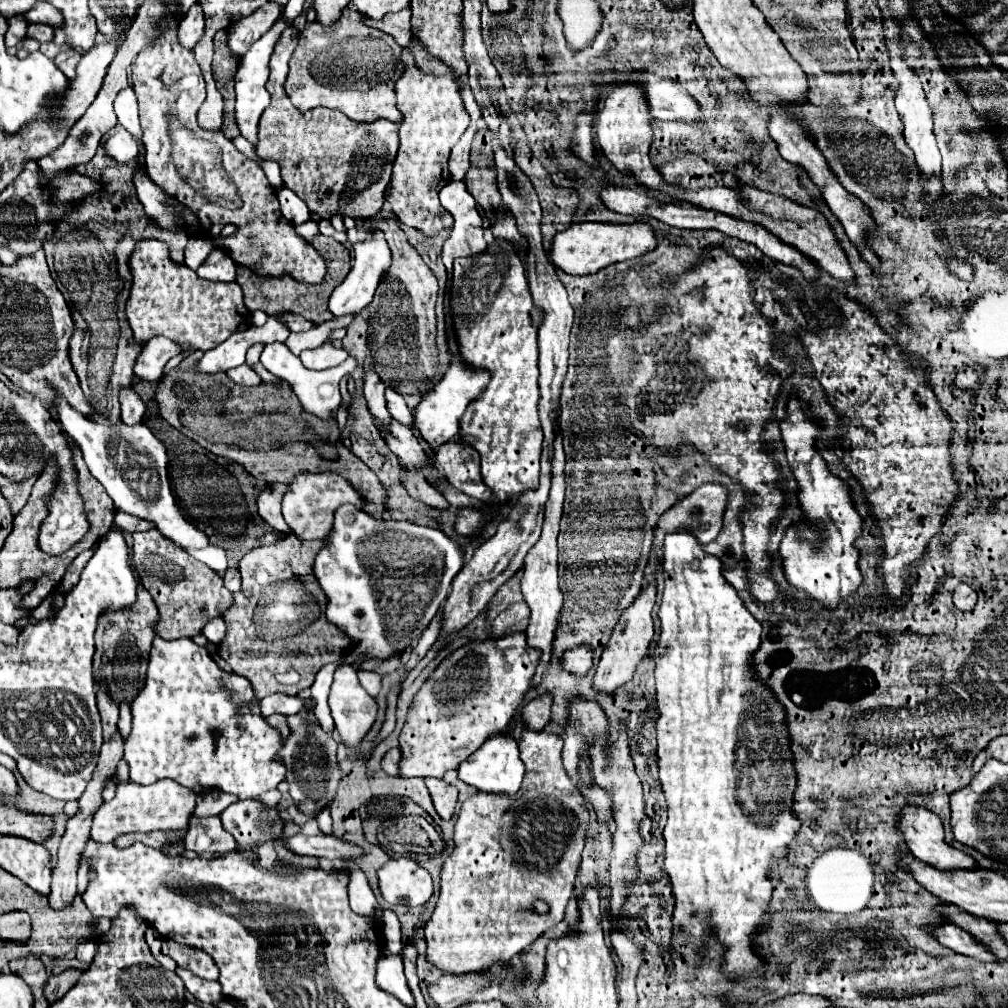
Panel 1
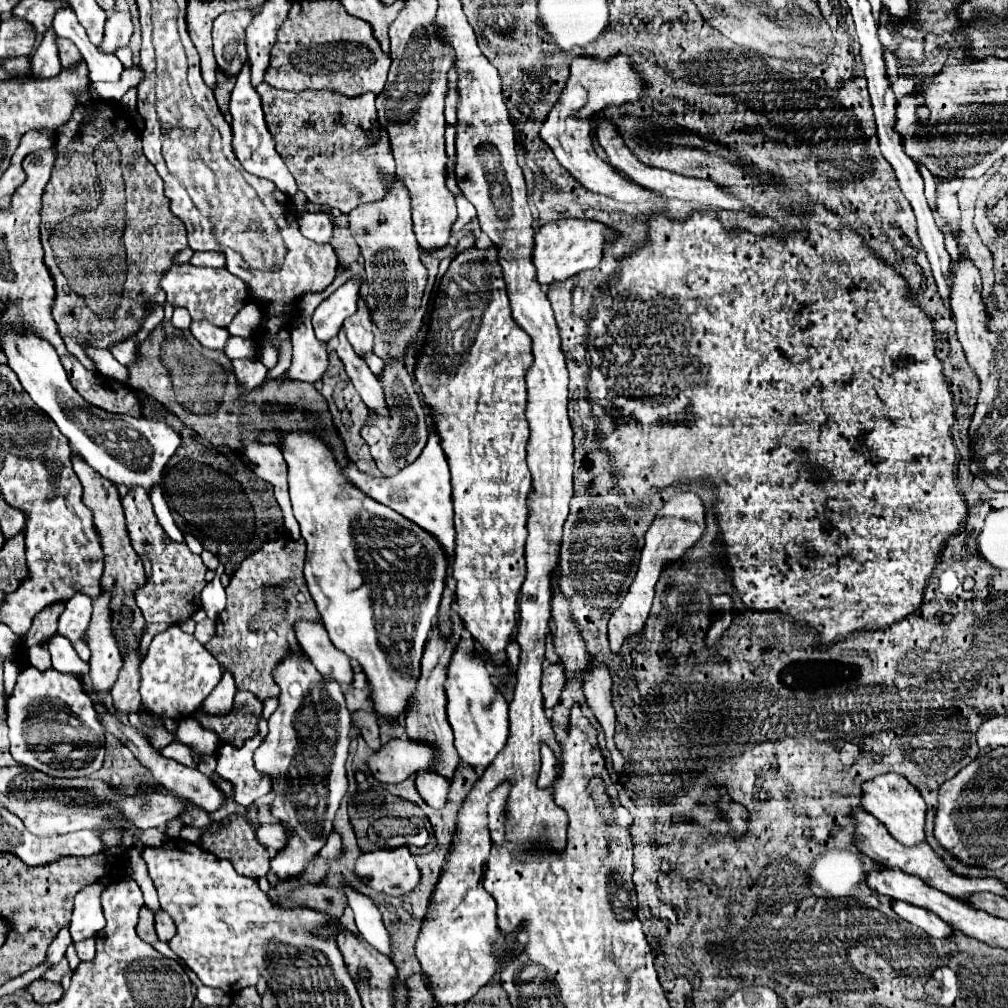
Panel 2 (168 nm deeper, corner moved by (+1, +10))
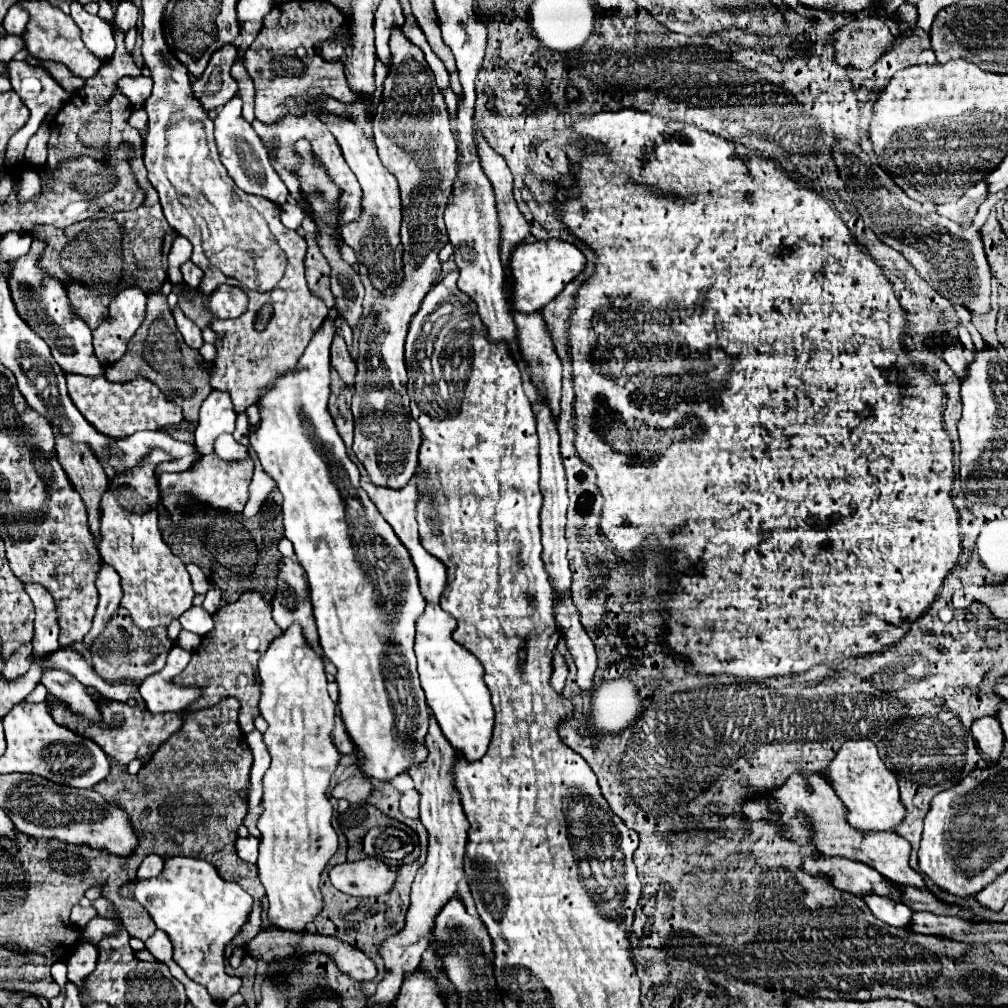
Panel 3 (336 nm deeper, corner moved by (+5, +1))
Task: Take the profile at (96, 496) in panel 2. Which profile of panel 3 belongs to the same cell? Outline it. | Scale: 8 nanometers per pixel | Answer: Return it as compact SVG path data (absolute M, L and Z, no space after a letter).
M56 434L56 454L76 492L88 510L88 524L96 544L100 544L100 498L108 488L108 476L86 444L76 444Z

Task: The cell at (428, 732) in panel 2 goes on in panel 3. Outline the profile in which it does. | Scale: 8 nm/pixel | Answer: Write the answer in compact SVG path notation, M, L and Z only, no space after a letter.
M430 716L428 734L424 736L424 746L428 746L428 758L418 762L408 770L414 780L416 790L420 792L420 820L426 826L428 838L428 858L418 870L412 882L412 902L406 912L406 926L396 936L386 938L380 944L380 956L386 964L386 976L378 984L376 994L370 998L368 1006L374 1002L394 1002L396 994L400 992L400 984L406 972L418 968L422 960L422 952L430 946L432 940L432 926L436 924L436 916L446 906L448 898L456 894L456 886L464 876L464 850L468 844L468 820L464 816L464 808L460 802L460 794L454 786L454 764L456 764L456 750L446 742L444 734L440 734L440 726L434 716Z

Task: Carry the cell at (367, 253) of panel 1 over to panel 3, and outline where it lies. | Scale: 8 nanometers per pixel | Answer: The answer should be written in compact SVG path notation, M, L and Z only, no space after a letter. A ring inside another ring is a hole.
M328 316L316 336L312 336L312 342L298 360L296 370L278 378L272 390L260 398L258 404L262 410L262 422L260 428L250 434L250 444L264 470L274 478L284 496L284 534L294 544L296 558L306 570L320 644L326 658L338 670L336 682L340 688L340 712L352 742L366 760L360 770L374 780L386 782L408 770L412 762L422 762L428 754L422 740L428 730L430 708L426 706L424 690L420 686L414 654L416 618L424 612L424 598L420 594L418 574L406 546L400 538L396 538L392 526L388 526L372 500L360 488L360 472L348 458L346 446L326 410L330 394L330 344L334 334L336 318ZM386 654L402 654L402 662L384 664L382 656ZM392 666L400 666L404 676L398 678L392 672Z

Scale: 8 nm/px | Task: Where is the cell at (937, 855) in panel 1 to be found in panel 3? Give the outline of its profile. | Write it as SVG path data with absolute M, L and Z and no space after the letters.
M870 740L846 742L838 750L836 758L830 762L826 774L838 798L848 808L848 822L852 828L864 832L884 832L884 830L896 830L902 824L906 816L906 808L900 800L898 780L894 772L890 772L884 766L884 762L878 758L874 742Z

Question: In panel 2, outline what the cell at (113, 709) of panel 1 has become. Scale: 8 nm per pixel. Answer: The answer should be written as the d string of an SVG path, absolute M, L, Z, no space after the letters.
M106 591L96 597L92 607L92 619L84 633L84 641L90 649L88 681L98 693L106 693L112 689L112 681L116 681L116 673L120 669L120 649L110 625L110 593Z

